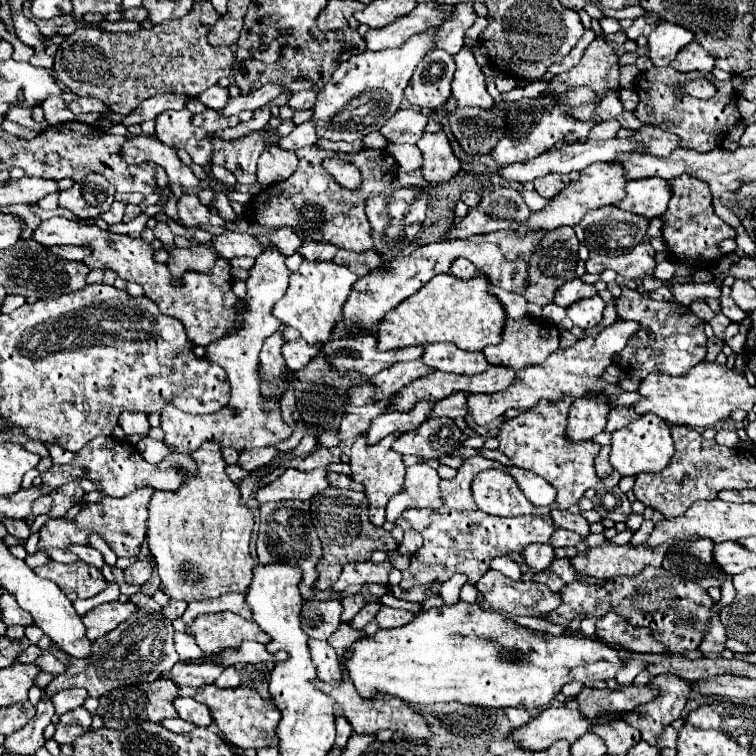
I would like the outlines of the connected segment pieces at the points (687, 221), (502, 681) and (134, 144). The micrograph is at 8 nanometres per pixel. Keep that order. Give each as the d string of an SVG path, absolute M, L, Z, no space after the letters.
M680 175L676 179L670 179L668 185L672 189L672 197L668 201L668 209L660 215L660 219L664 221L662 239L666 241L666 253L670 261L676 265L684 263L692 267L716 265L722 257L720 243L724 239L734 239L736 231L714 213L712 195L704 181L692 179L690 175Z
M458 601L440 609L428 609L416 615L408 625L396 629L378 629L374 635L366 635L348 647L350 657L344 657L344 671L354 681L364 699L376 699L378 695L398 697L408 705L430 705L458 701L478 707L544 707L548 705L568 681L582 681L592 685L596 681L614 679L616 671L624 665L618 661L618 651L592 639L582 637L554 637L540 635L524 629L514 621L482 609L478 603L470 605Z
M146 135L130 137L120 149L120 157L130 165L156 163L166 171L170 181L184 185L184 189L198 189L200 185L192 169L180 161L176 147L166 147L156 137L146 137Z

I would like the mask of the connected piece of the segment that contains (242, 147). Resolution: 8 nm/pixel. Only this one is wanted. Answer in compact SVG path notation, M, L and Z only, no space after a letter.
M256 131L246 135L244 139L236 139L236 143L212 143L214 145L214 165L222 165L232 171L238 183L256 183L256 161L264 151L266 131Z

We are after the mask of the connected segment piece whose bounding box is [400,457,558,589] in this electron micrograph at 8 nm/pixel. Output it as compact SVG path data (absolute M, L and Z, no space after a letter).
M470 457L462 461L458 473L450 481L440 481L440 491L444 507L440 509L406 509L402 515L410 525L420 531L424 545L412 555L410 567L402 573L400 589L410 589L414 585L448 581L454 573L468 575L470 583L476 583L486 571L488 563L510 551L520 553L530 543L548 543L552 533L558 529L550 515L524 515L524 517L494 517L480 511L472 499L472 479L478 473L480 463L490 463L484 457Z

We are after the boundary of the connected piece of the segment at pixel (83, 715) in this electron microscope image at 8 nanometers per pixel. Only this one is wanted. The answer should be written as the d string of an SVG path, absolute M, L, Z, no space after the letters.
M76 707L64 715L60 715L60 721L56 725L56 733L54 733L54 741L58 745L72 745L76 737L84 735L90 729L92 723L92 715L84 709L84 707Z

